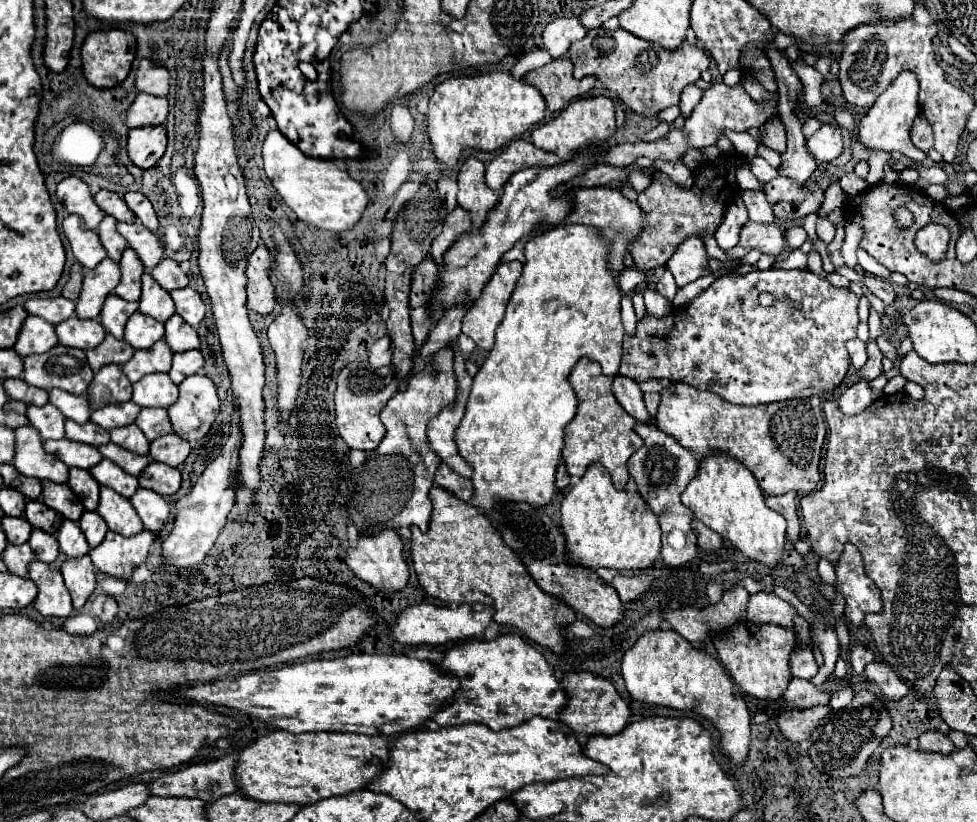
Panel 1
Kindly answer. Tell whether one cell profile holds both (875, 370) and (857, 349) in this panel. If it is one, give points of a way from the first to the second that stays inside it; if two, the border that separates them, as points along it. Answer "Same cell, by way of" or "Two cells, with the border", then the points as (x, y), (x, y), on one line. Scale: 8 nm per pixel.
Two cells, with the border (858, 370), (861, 369), (863, 365), (865, 365), (868, 359), (866, 343)

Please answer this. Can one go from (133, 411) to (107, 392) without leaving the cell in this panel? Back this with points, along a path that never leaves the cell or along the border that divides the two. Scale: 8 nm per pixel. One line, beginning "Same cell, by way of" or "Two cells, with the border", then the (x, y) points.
Two cells, with the border (92, 410), (101, 409), (101, 407), (106, 407), (107, 405), (112, 405), (113, 403), (124, 403), (131, 400)

